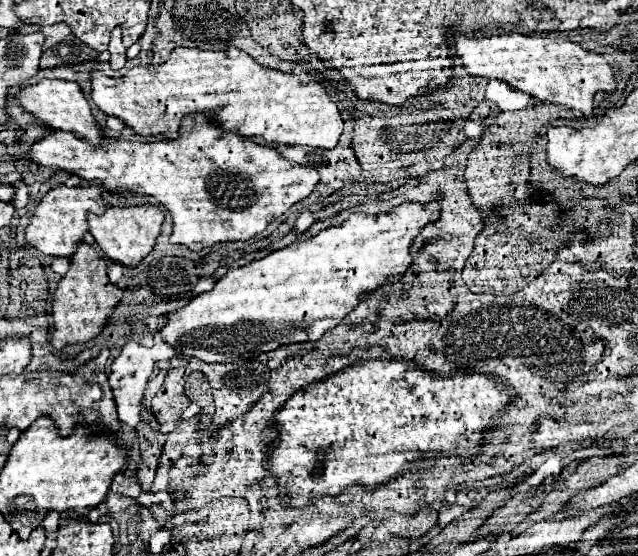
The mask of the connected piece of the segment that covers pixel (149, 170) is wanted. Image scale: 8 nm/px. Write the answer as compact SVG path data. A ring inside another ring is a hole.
M194 114L184 120L180 136L160 142L132 142L124 138L102 138L102 144L90 146L86 140L76 138L64 130L52 130L42 140L34 142L26 152L30 160L56 170L66 170L84 180L100 180L106 190L122 192L132 190L136 194L154 196L172 214L174 230L170 242L184 244L190 250L202 250L218 242L248 240L260 234L272 220L282 216L292 204L312 194L320 176L312 166L300 166L284 160L274 148L260 146L234 132L224 132L202 114Z

